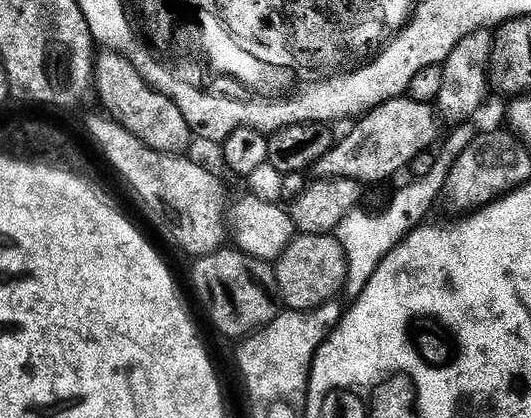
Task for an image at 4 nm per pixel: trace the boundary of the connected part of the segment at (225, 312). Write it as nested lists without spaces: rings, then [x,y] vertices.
[[[220,248],[207,257],[198,258],[195,265],[195,293],[207,308],[211,321],[227,337],[246,339],[261,330],[277,316],[272,294],[255,278],[248,256],[234,248]]]

